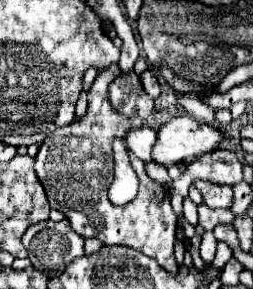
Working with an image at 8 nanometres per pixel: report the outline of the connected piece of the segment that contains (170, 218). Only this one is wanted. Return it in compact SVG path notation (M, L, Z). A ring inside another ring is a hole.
M131 156L133 170L139 178L139 194L133 198L133 202L125 206L113 206L107 198L109 188L109 174L105 172L103 178L93 178L93 184L87 184L83 180L73 180L67 176L53 176L43 182L43 188L47 192L47 198L51 202L51 208L57 208L65 214L65 218L71 222L73 230L83 238L97 238L105 246L121 244L135 248L143 252L145 256L157 260L167 272L179 272L177 262L173 256L175 246L175 234L177 234L177 216L169 202L169 190L157 182L153 182L145 174L145 164Z

